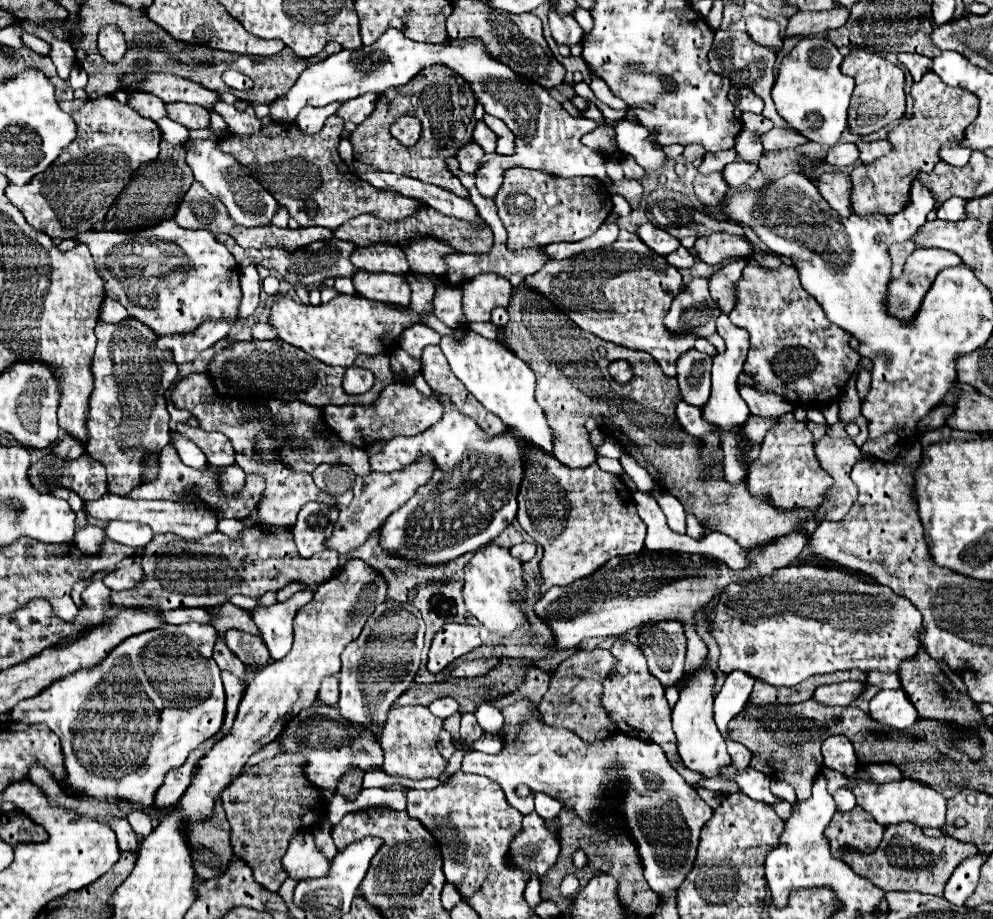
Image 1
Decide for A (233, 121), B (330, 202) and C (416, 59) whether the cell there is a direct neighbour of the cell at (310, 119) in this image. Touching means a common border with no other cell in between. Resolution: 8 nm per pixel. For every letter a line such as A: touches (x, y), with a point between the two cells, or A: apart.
A: apart
B: touches (317, 132)
C: touches (315, 106)

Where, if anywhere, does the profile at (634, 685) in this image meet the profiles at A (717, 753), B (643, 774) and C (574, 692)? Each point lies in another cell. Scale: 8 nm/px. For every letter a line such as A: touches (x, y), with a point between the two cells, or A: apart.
A: touches (677, 750)
B: touches (671, 765)
C: touches (602, 692)

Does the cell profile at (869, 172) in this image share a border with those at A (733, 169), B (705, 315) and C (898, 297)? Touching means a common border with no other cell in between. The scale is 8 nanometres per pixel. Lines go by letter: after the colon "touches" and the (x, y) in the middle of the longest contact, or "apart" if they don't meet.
A: apart
B: apart
C: apart

